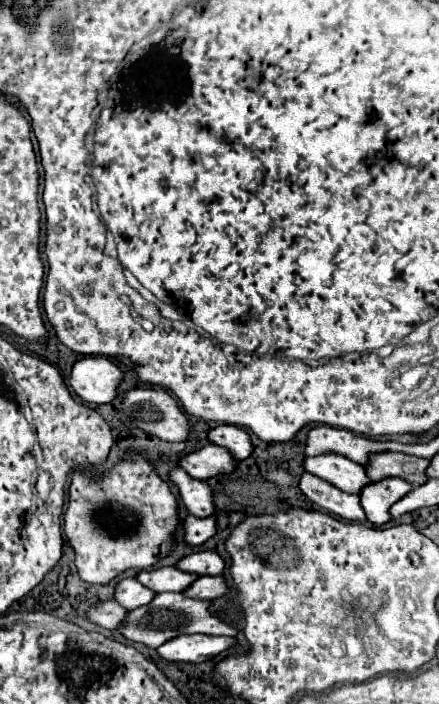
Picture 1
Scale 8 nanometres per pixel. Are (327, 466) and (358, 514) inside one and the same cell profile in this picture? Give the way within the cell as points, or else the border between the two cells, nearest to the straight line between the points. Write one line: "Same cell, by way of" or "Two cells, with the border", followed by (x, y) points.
Two cells, with the border (305, 471), (330, 484), (334, 484), (336, 488), (344, 492), (359, 495)

